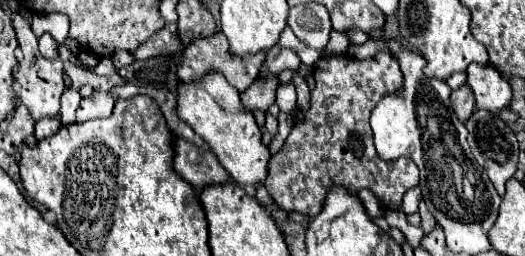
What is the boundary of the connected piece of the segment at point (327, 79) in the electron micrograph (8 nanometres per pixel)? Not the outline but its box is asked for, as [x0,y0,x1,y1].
[264,53,418,217]

